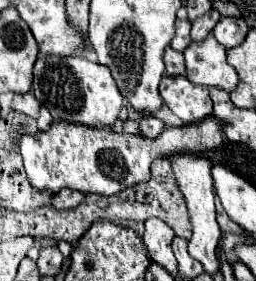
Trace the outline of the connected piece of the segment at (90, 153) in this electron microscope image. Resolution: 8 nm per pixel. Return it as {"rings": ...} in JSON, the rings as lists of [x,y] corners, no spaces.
{"rings":[[[212,116],[204,122],[186,128],[166,128],[154,140],[132,134],[116,134],[108,128],[90,128],[84,124],[56,122],[46,132],[22,136],[20,154],[24,160],[28,180],[34,188],[50,190],[54,194],[62,188],[72,188],[84,194],[112,196],[128,186],[148,182],[150,164],[154,162],[154,158],[170,156],[174,152],[200,152],[206,148],[216,148],[222,144],[222,140],[224,128]]]}

